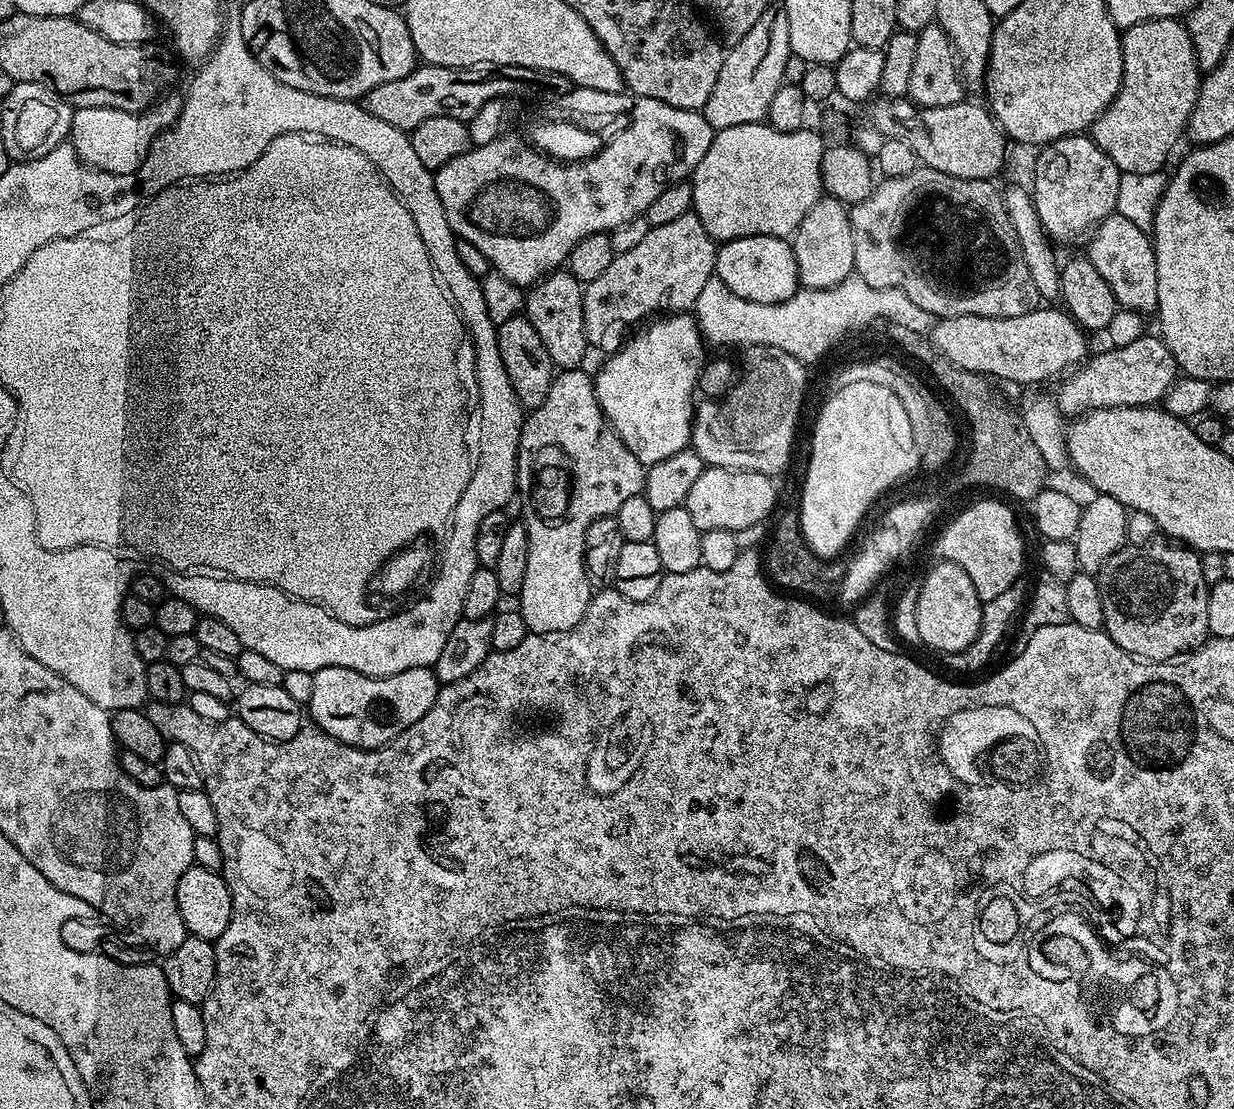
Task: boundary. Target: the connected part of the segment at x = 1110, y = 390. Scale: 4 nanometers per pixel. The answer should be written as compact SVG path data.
M1145 334L1139 336L1134 342L1130 342L1130 346L1109 347L1107 351L1098 353L1096 357L1093 355L1091 359L1075 370L1069 371L1059 381L1060 393L1055 393L1054 399L1056 407L1065 417L1083 416L1085 412L1091 412L1093 408L1147 408L1159 405L1164 395L1170 390L1170 386L1178 379L1174 354L1170 354L1170 350L1159 335Z

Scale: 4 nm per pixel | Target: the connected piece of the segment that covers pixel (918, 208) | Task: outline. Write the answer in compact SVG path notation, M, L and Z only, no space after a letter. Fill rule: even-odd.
M917 167L915 172L902 178L884 178L873 187L870 198L861 204L851 205L848 217L854 230L854 262L855 275L861 276L870 286L875 288L897 288L910 298L910 302L918 302L922 310L926 310L933 318L949 316L993 316L994 318L1018 318L1018 314L1030 314L1041 303L1042 297L1036 293L1034 278L1030 278L1030 270L1026 270L1026 258L1022 258L1022 250L1018 246L1018 238L1014 234L1014 226L1010 226L1010 218L1006 214L1004 197L1001 189L995 188L992 180L963 180L950 174L942 174L933 168ZM964 264L964 273L960 280L956 277L956 267Z

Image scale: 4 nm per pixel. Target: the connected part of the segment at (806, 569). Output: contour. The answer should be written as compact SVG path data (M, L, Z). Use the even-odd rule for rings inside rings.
M792 510L792 512L784 512L780 517L778 516L771 521L771 524L773 523L772 528L770 524L770 531L766 536L768 549L763 549L762 552L762 564L770 577L771 583L777 589L791 590L796 594L828 592L830 590L832 592L841 581L841 565L838 566L836 562L829 562L827 559L812 553L800 529L799 511ZM788 588L793 588L793 590Z

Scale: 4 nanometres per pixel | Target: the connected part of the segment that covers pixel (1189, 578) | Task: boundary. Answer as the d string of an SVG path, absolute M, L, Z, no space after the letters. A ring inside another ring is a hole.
M1172 542L1160 543L1118 549L1095 573L1095 578L1102 598L1103 631L1107 632L1109 638L1131 656L1149 662L1172 662L1195 652L1209 639L1206 602L1210 585L1206 578L1202 578L1201 553Z

